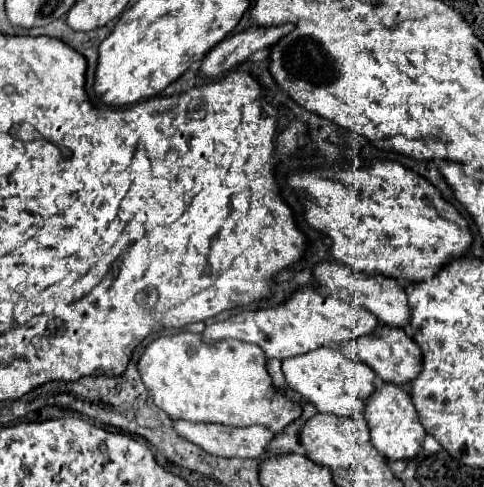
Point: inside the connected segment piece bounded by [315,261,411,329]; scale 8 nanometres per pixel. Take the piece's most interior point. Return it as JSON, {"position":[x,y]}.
{"position":[386,298]}

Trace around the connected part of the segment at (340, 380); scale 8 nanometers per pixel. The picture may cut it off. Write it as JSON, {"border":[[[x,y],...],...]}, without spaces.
{"border":[[[319,347],[315,351],[295,355],[283,361],[283,375],[287,385],[297,391],[305,401],[317,407],[319,413],[337,417],[353,417],[363,413],[365,399],[373,395],[375,373],[359,357],[349,359],[337,347]]]}

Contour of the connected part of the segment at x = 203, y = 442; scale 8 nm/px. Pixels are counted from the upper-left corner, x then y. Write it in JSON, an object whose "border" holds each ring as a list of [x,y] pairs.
{"border":[[[175,421],[177,433],[199,445],[211,455],[221,457],[241,457],[241,459],[257,459],[261,457],[271,439],[275,437],[263,425],[259,427],[225,427],[225,425],[209,425],[209,423],[189,423]]]}

